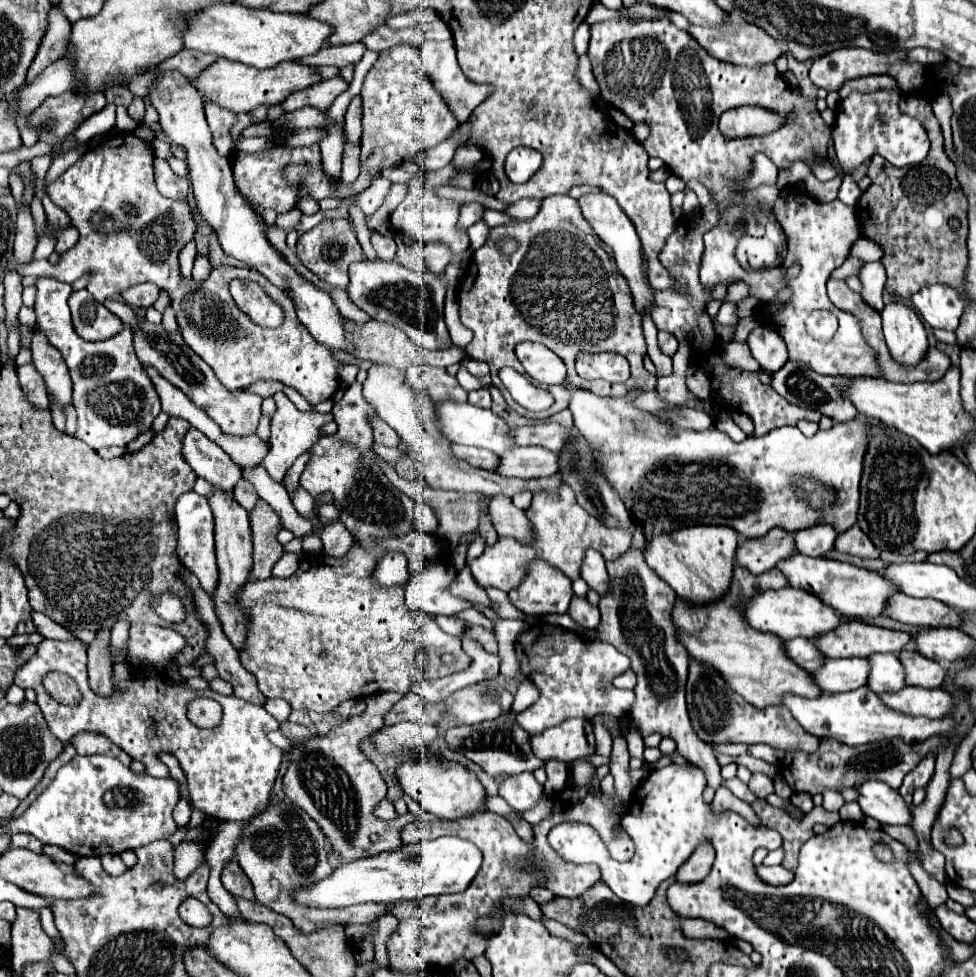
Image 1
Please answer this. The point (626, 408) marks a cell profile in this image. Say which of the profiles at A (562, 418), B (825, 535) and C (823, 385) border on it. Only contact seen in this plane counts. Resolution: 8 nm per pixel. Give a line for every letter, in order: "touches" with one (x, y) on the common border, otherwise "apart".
A: touches (572, 417)
B: touches (818, 524)
C: touches (845, 422)

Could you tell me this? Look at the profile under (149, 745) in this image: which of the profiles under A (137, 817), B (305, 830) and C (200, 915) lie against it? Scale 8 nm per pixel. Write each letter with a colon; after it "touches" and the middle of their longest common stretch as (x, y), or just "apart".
A: touches (156, 776)
B: touches (261, 811)
C: apart

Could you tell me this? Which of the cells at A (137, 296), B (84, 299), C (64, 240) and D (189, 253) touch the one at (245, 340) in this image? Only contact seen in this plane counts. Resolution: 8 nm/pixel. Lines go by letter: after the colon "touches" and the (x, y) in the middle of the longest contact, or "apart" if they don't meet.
A: touches (140, 284)
B: touches (93, 296)
C: touches (76, 242)
D: touches (179, 261)

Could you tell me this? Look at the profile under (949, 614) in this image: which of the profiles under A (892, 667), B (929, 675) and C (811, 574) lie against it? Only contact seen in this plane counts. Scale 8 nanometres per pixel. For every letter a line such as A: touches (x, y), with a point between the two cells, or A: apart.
A: apart
B: apart
C: touches (887, 601)

